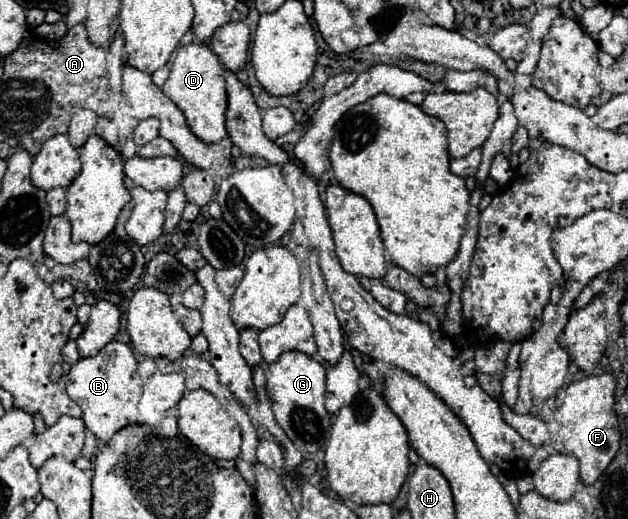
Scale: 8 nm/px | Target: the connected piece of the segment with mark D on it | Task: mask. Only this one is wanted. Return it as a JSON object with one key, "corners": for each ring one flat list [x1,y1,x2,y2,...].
{"corners":[[192,42,188,46,180,46,178,54,172,60,172,70,168,80,162,86,162,92,184,112,188,126,192,132,204,142,220,142,228,136,226,130,226,108,228,108,228,92,222,74,222,64,218,56,210,50,208,44]]}

